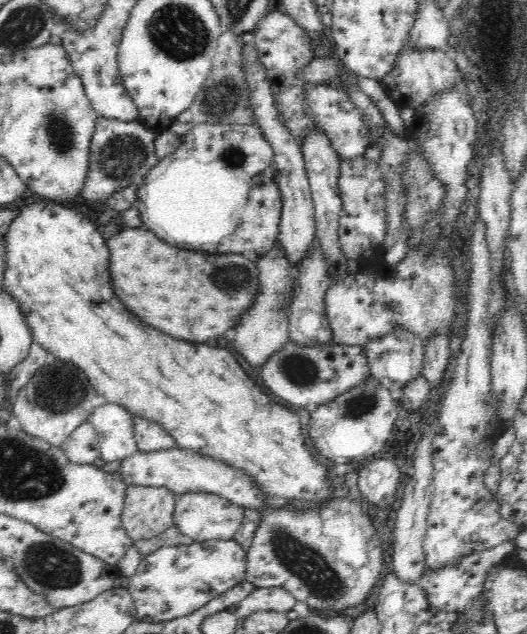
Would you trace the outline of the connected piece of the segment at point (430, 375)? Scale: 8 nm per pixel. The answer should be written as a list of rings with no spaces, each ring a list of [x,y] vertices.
[[[433,334],[429,336],[424,342],[425,355],[424,355],[424,368],[422,374],[427,378],[431,389],[439,385],[447,363],[449,363],[449,337],[445,334]]]

